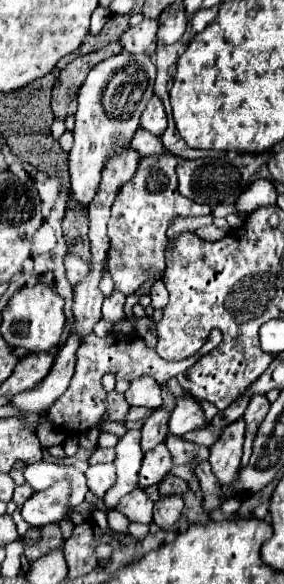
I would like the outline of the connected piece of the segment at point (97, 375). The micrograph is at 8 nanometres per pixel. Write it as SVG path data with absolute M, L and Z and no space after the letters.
M213 329L209 334L208 342L204 344L204 348L200 352L196 352L182 362L168 362L168 360L162 360L156 354L156 350L150 350L144 342L126 342L126 338L122 334L108 334L104 338L98 338L96 334L88 334L78 348L76 372L72 376L70 388L50 406L48 420L58 430L64 430L68 434L88 432L98 424L98 420L106 412L106 392L104 392L104 386L102 386L102 376L108 370L118 370L118 374L122 378L128 378L128 380L134 380L134 378L140 378L140 376L152 376L158 384L166 384L166 380L170 380L172 376L178 376L184 370L188 370L192 364L196 364L196 360L202 354L208 354L210 348L215 348L221 341L222 333L218 329Z

